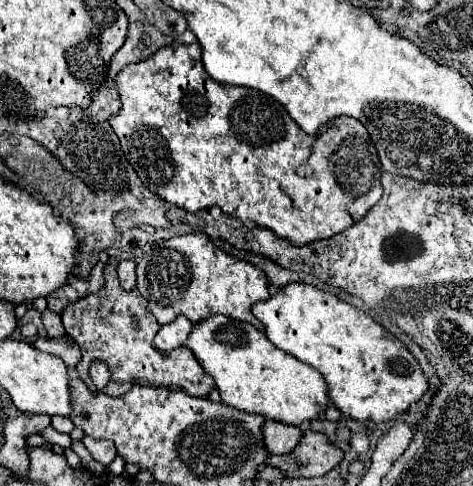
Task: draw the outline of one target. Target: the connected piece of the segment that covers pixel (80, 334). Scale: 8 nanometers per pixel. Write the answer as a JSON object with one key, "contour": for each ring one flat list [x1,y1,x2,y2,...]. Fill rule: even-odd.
{"contour":[[110,257,104,265,104,287,98,293,90,293,86,297,80,297,72,305,68,305,62,313,62,323,66,329,66,335,72,337,82,351,82,359,76,365,78,377,86,383,86,387,96,393,98,389,90,381,88,365,94,359,104,359,110,365,112,379,102,389,106,395,122,395,126,393,136,381,152,387,176,387,192,397,204,397,208,391,214,389,214,381,210,375,204,373,200,363,194,359,194,353,188,347,172,349,170,353,162,353,154,347,152,339,158,329,156,317,150,313,146,299,138,293,138,289,124,291,122,285,118,285,116,275,118,259],[134,317,138,319,138,325,134,323]]}

